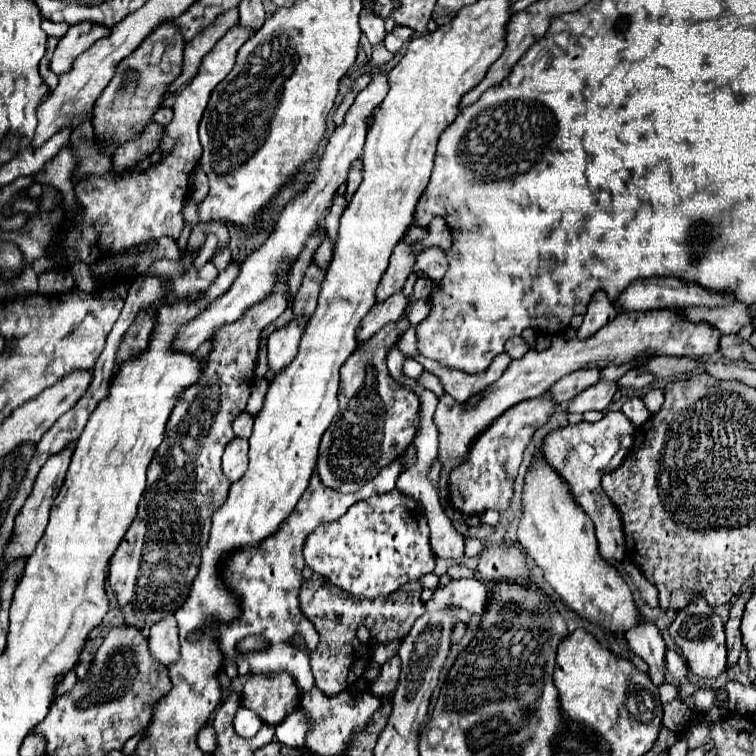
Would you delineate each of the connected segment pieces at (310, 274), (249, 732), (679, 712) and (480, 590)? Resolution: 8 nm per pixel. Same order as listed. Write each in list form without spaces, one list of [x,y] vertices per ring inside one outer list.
[[[311,264],[307,268],[303,284],[293,298],[293,316],[295,318],[305,318],[305,320],[311,318],[311,314],[315,312],[315,306],[317,306],[317,296],[319,296],[323,276],[325,276],[325,272],[319,270],[315,264]]]
[[[239,708],[237,716],[235,716],[235,722],[233,722],[233,728],[235,728],[237,736],[253,738],[259,732],[261,726],[263,726],[263,722],[255,716],[255,712],[251,712],[247,708]]]
[[[673,700],[673,702],[665,704],[663,726],[669,728],[671,732],[683,732],[683,728],[687,726],[687,720],[689,718],[691,718],[691,710],[683,702]]]
[[[459,578],[451,580],[447,586],[437,586],[425,608],[427,612],[435,612],[447,606],[459,606],[483,616],[487,608],[487,586],[475,578]]]

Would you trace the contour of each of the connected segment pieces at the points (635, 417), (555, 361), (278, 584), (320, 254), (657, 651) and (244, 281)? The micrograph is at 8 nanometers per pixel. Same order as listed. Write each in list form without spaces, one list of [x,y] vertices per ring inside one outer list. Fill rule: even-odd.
[[[631,398],[622,406],[621,411],[635,426],[641,426],[649,418],[649,412],[641,398]]]
[[[653,310],[653,312],[621,312],[611,320],[611,324],[603,326],[591,340],[565,340],[563,334],[553,336],[551,348],[537,352],[529,350],[523,358],[511,360],[505,374],[491,384],[487,390],[481,392],[481,400],[475,406],[453,402],[449,396],[441,396],[437,410],[433,414],[433,422],[439,430],[439,462],[441,462],[441,474],[439,474],[439,500],[443,508],[449,508],[447,500],[447,486],[449,486],[449,474],[453,468],[463,464],[463,460],[469,454],[469,448],[473,440],[493,424],[495,418],[499,418],[505,410],[509,410],[515,402],[521,402],[525,398],[535,398],[545,392],[563,376],[579,370],[579,368],[607,368],[609,364],[627,364],[629,360],[643,356],[643,354],[667,354],[667,356],[687,356],[687,358],[701,358],[711,356],[719,352],[719,338],[721,334],[711,328],[709,324],[687,324],[687,320],[679,320],[675,312],[671,310]]]
[[[395,460],[393,464],[385,466],[383,472],[379,472],[379,476],[375,476],[375,480],[371,480],[371,484],[367,484],[365,488],[361,488],[355,494],[339,494],[331,488],[323,488],[323,484],[319,484],[319,478],[313,476],[309,488],[301,496],[301,500],[295,506],[295,510],[291,512],[291,516],[281,524],[277,534],[263,540],[255,548],[243,548],[239,552],[233,552],[227,558],[227,562],[223,566],[223,580],[235,592],[235,596],[239,596],[239,600],[243,604],[243,614],[239,620],[219,626],[219,644],[223,648],[227,662],[235,662],[235,660],[243,658],[249,662],[251,672],[261,672],[261,674],[287,670],[295,676],[297,686],[303,694],[311,690],[313,674],[309,668],[309,652],[317,648],[319,634],[315,632],[315,626],[301,614],[299,598],[297,598],[299,588],[303,584],[301,570],[305,566],[305,560],[301,554],[303,542],[319,524],[341,518],[347,512],[347,508],[353,506],[355,502],[367,500],[373,494],[391,492],[395,488],[395,482],[401,472],[403,472],[403,462]],[[247,634],[263,636],[265,640],[269,640],[271,648],[265,652],[249,652],[249,654],[237,652],[237,642],[241,638],[245,638]],[[295,634],[305,638],[305,642],[307,642],[305,650],[299,650],[291,644],[291,638]]]
[[[325,236],[323,244],[321,244],[321,246],[319,246],[319,250],[315,252],[315,262],[317,262],[317,266],[319,266],[319,268],[327,270],[327,268],[329,268],[329,264],[331,264],[331,258],[333,258],[333,254],[331,254],[331,242],[329,242],[329,238]]]
[[[643,620],[643,624],[639,624],[639,628],[635,628],[635,636],[631,636],[631,650],[641,656],[649,670],[649,680],[655,684],[655,686],[661,686],[665,684],[665,662],[663,662],[663,656],[665,656],[665,642],[657,630],[657,626],[649,620]]]
[[[377,72],[373,74],[373,80],[369,82],[367,88],[363,88],[351,108],[347,110],[345,114],[345,120],[343,120],[343,126],[335,126],[333,134],[329,136],[329,142],[325,146],[325,152],[323,156],[319,158],[319,164],[317,164],[317,172],[313,176],[313,180],[309,182],[309,186],[305,188],[305,192],[301,192],[299,196],[295,196],[293,200],[287,202],[285,210],[281,212],[273,232],[269,234],[269,238],[263,242],[263,246],[259,250],[255,250],[245,262],[243,266],[239,268],[239,276],[235,278],[231,290],[227,290],[223,296],[219,296],[217,300],[209,302],[207,308],[195,316],[193,320],[189,320],[187,324],[183,324],[179,328],[179,332],[175,334],[175,342],[173,342],[173,348],[177,352],[183,352],[183,354],[191,354],[195,352],[203,342],[207,342],[215,330],[221,328],[222,325],[232,323],[237,320],[239,316],[243,316],[247,312],[247,308],[251,308],[253,304],[261,302],[263,296],[267,296],[267,292],[271,292],[271,284],[275,284],[277,280],[277,270],[279,266],[287,266],[291,268],[299,256],[299,252],[303,250],[303,244],[305,240],[309,238],[309,234],[317,228],[319,220],[325,218],[325,212],[327,208],[331,206],[333,198],[335,198],[335,190],[347,180],[347,172],[353,164],[353,160],[357,160],[361,156],[361,150],[363,150],[363,140],[365,140],[365,134],[367,134],[367,118],[373,114],[373,110],[383,102],[383,98],[387,96],[387,90],[389,90],[389,82],[387,82],[387,72]]]

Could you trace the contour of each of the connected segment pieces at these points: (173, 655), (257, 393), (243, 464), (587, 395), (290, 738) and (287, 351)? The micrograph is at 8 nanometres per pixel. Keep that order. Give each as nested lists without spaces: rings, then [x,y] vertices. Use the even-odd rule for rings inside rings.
[[[163,618],[151,626],[149,634],[151,656],[159,662],[173,664],[179,656],[179,628],[175,618]]]
[[[255,380],[253,392],[251,392],[251,396],[249,396],[249,402],[247,402],[245,412],[249,412],[251,416],[255,416],[255,414],[261,410],[263,400],[265,400],[265,394],[267,394],[267,388],[269,388],[269,382],[267,382],[267,380]]]
[[[235,438],[235,440],[231,440],[231,444],[227,444],[221,468],[223,468],[223,474],[231,482],[237,482],[245,474],[245,470],[247,470],[247,440]]]
[[[601,380],[599,384],[583,390],[579,396],[575,396],[575,400],[571,400],[569,404],[569,412],[587,412],[587,410],[601,410],[605,412],[613,400],[617,392],[617,382],[609,382],[609,380]]]
[[[297,708],[291,712],[279,726],[277,726],[277,740],[285,746],[301,748],[305,744],[305,734],[307,734],[307,718],[303,716],[303,710]]]
[[[293,318],[285,328],[277,330],[269,336],[267,364],[269,364],[271,376],[279,374],[283,368],[287,368],[291,364],[291,360],[297,354],[303,328],[305,328],[305,320],[295,320]]]

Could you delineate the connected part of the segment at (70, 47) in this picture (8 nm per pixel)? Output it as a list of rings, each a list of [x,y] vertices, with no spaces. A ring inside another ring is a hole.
[[[79,22],[67,30],[67,34],[59,40],[53,58],[51,58],[51,70],[53,72],[67,72],[75,58],[89,50],[97,40],[111,34],[111,28],[103,24],[91,24],[91,22]]]

